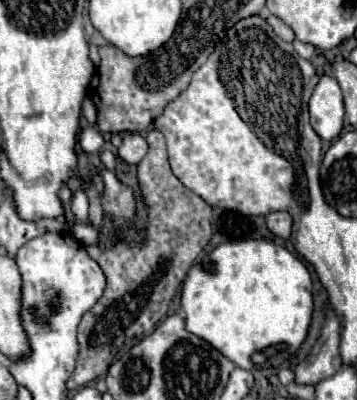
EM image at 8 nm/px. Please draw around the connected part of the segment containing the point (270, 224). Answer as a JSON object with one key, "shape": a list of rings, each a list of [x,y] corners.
{"shape":[[[276,211],[276,213],[268,213],[266,215],[266,227],[282,237],[282,239],[288,239],[290,233],[292,233],[292,217],[286,213],[286,211]]]}

